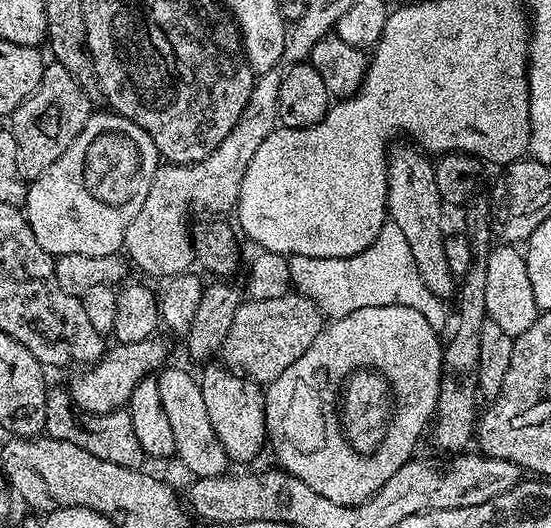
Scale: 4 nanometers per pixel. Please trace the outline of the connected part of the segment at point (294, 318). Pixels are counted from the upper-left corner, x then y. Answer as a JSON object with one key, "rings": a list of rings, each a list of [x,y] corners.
{"rings":[[[296,291],[265,300],[245,300],[238,311],[234,311],[234,323],[230,323],[230,331],[226,331],[223,364],[245,378],[248,376],[270,383],[278,379],[278,375],[282,375],[290,363],[306,355],[314,339],[322,332],[320,321],[322,314],[319,307]]]}

